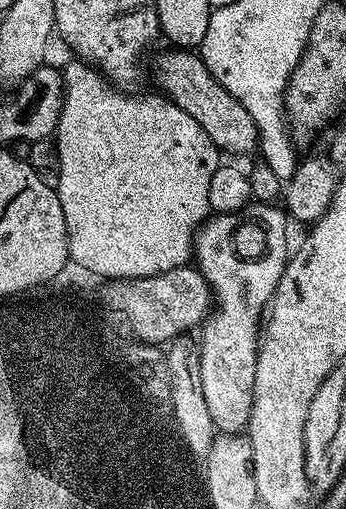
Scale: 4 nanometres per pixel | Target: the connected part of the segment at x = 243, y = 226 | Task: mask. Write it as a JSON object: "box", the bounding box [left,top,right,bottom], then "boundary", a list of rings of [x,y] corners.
{"box":[194,200,290,432],"boundary":[[[256,200],[231,214],[213,213],[196,231],[194,265],[208,281],[208,288],[214,299],[214,305],[209,309],[199,331],[201,334],[200,344],[198,340],[198,355],[204,360],[204,385],[201,392],[209,408],[208,418],[220,432],[240,432],[248,425],[248,417],[252,411],[256,352],[258,335],[262,330],[262,315],[272,301],[278,288],[278,280],[282,280],[284,265],[290,257],[288,222],[290,223],[289,215],[280,206],[278,208],[268,202]]]}

